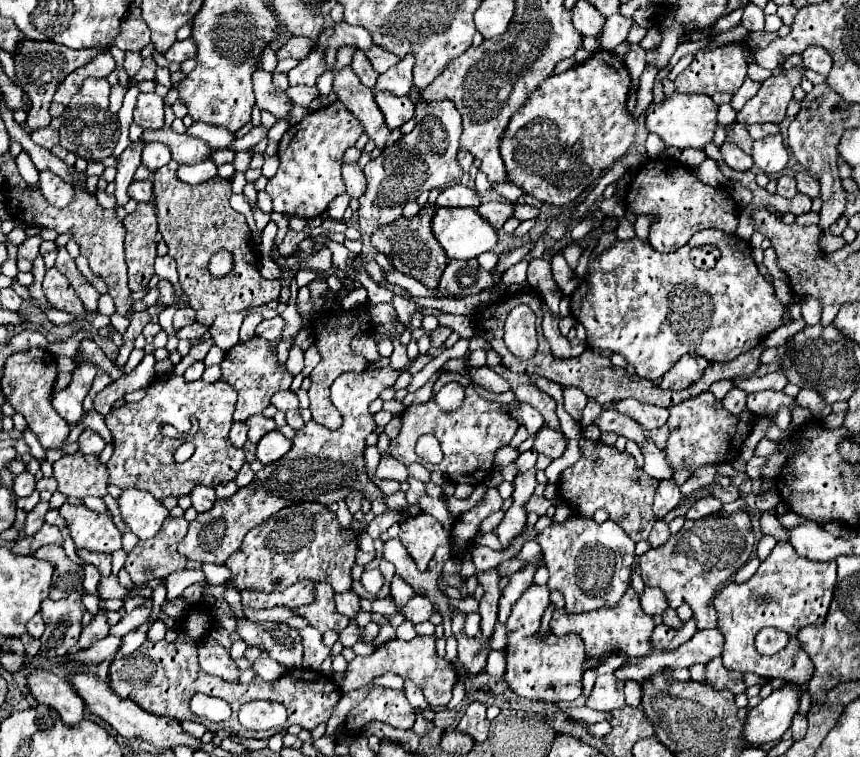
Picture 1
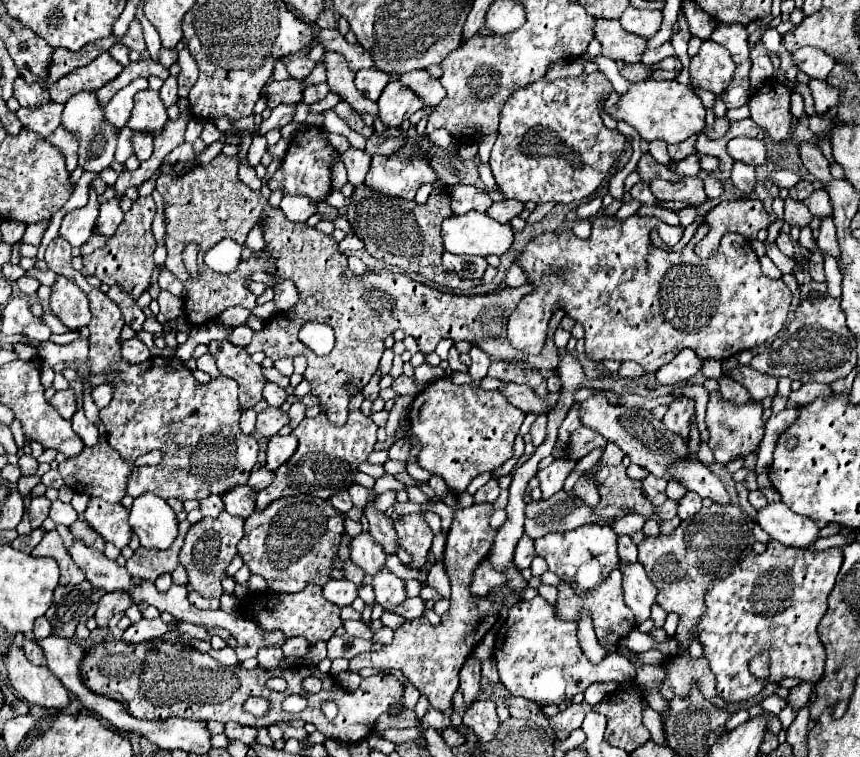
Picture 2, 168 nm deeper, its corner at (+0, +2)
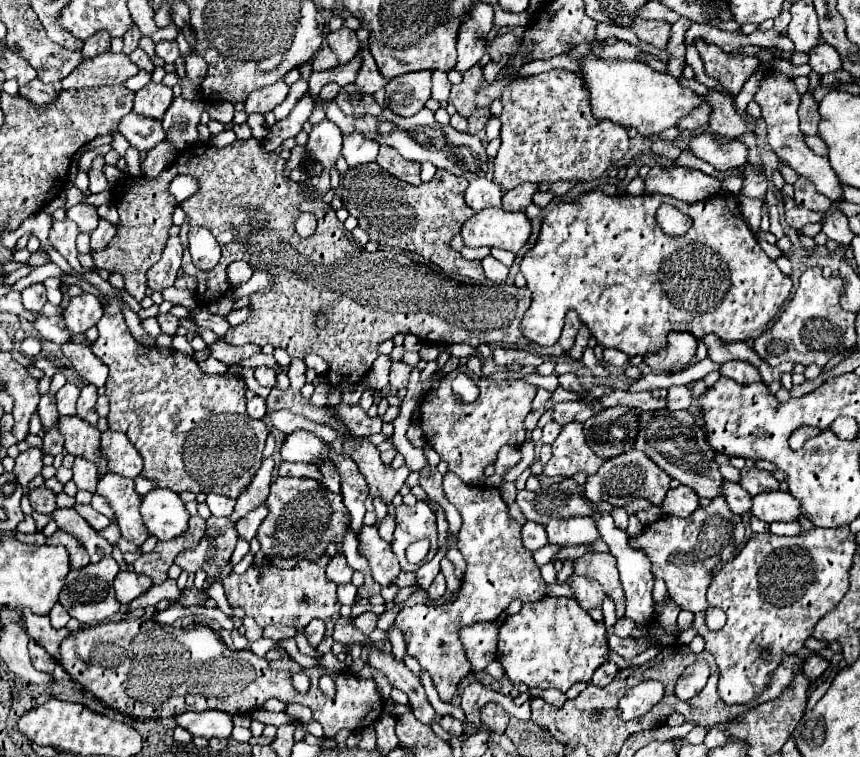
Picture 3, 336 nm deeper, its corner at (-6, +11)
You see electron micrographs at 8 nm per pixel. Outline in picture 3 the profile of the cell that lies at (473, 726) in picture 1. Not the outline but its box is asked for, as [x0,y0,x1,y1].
[482,702,510,734]

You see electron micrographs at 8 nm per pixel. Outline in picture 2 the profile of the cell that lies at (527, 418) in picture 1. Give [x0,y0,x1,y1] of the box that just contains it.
[530,415,546,447]

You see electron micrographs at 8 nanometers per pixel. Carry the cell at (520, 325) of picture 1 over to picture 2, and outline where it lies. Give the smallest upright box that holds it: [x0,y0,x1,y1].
[508,217,792,373]

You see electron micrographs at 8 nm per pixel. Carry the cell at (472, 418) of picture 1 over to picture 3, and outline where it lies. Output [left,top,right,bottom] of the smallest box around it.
[420,368,536,486]

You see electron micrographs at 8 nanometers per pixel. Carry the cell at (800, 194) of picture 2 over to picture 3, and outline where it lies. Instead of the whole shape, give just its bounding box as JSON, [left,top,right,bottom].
[794,176,832,214]

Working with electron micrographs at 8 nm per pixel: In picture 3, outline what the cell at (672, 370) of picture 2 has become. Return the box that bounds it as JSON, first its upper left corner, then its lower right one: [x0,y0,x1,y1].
[644,332,698,372]

